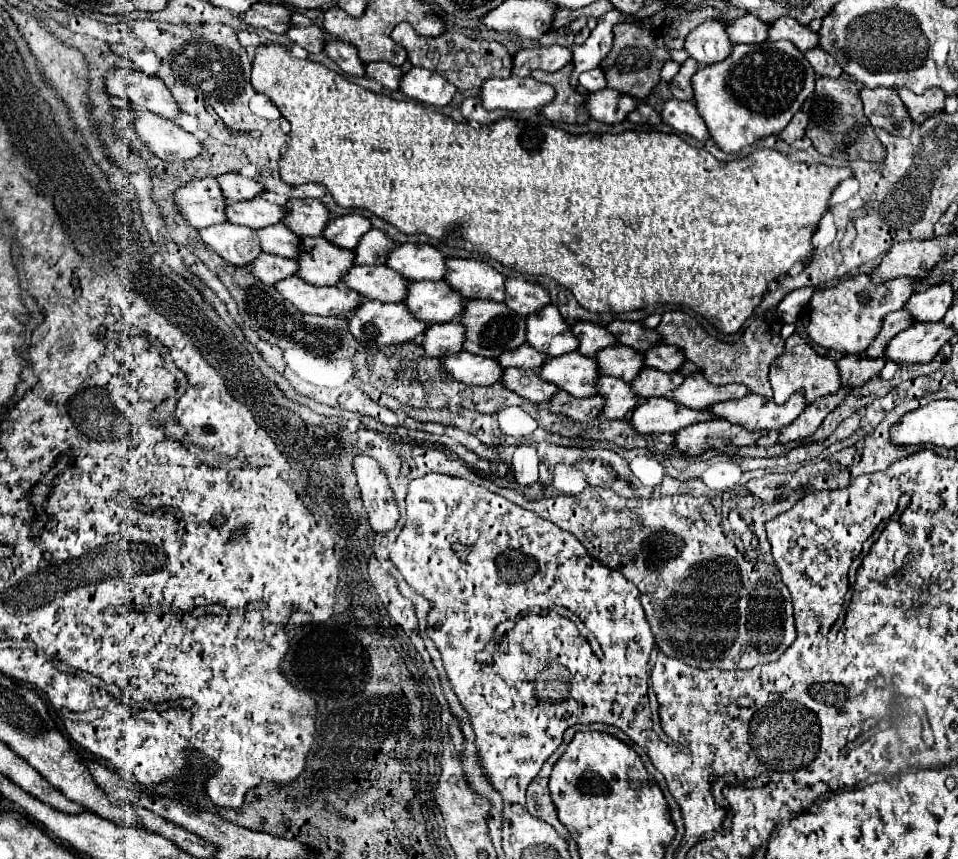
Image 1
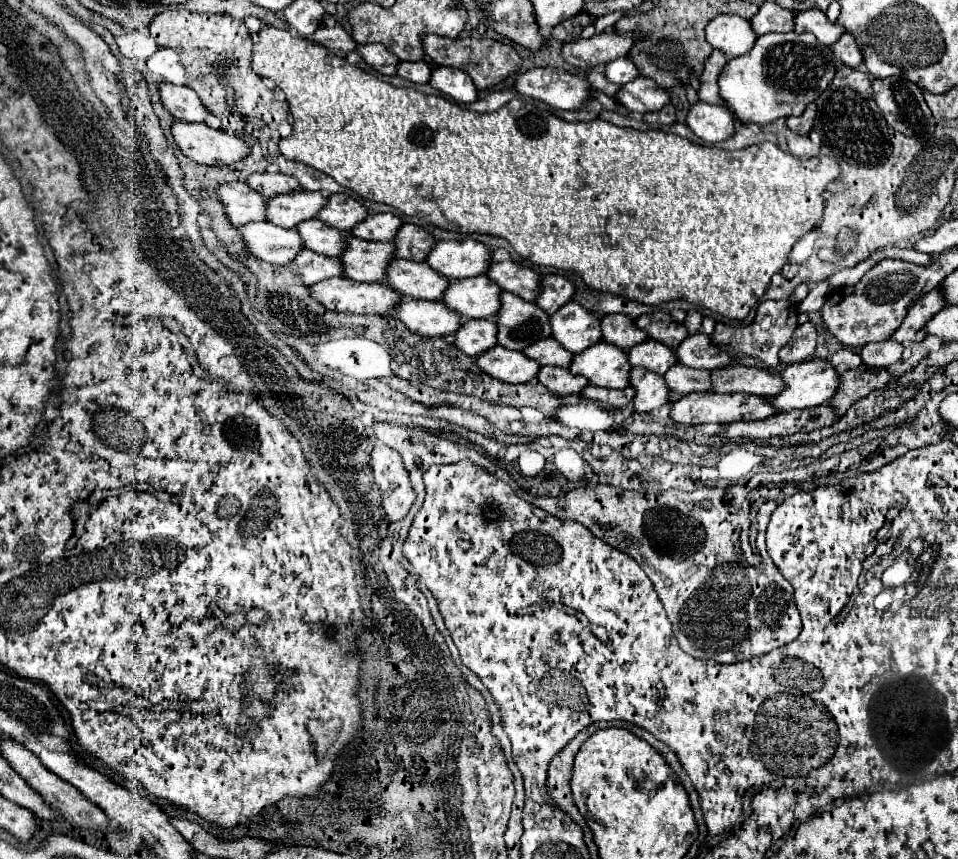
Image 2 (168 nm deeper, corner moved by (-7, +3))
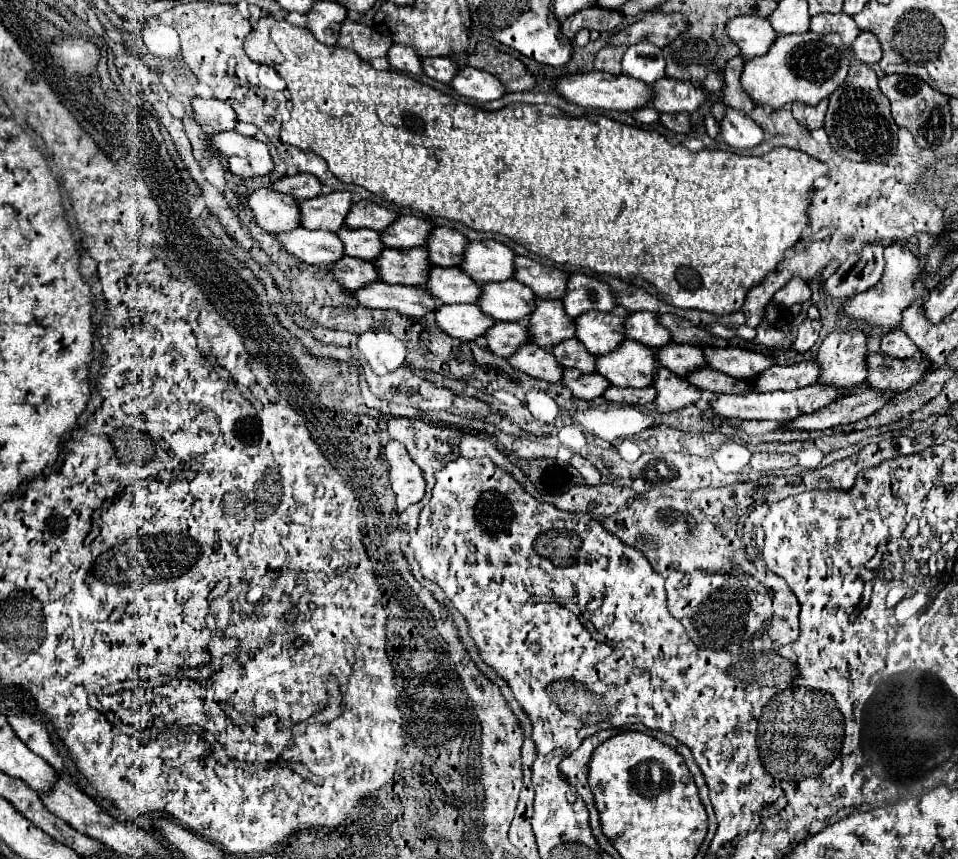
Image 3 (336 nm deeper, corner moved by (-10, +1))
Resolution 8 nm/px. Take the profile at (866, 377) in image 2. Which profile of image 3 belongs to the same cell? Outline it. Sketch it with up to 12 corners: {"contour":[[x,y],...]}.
{"contour":[[871,352],[869,388],[905,392],[931,370],[925,356]]}

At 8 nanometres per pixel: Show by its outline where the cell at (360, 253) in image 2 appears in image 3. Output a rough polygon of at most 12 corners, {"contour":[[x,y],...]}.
{"contour":[[385,248],[373,262],[387,284],[421,286],[425,248]]}

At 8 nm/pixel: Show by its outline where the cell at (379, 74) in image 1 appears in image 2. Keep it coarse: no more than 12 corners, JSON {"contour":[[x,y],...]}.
{"contour":[[398,62],[396,76],[414,84],[430,80],[430,64]]}

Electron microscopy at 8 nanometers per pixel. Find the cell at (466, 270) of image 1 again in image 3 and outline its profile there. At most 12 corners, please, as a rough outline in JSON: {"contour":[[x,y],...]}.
{"contour":[[517,256],[515,280],[543,300],[565,298],[567,272]]}

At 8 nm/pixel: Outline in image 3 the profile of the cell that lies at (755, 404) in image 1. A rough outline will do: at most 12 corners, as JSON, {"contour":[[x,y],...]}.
{"contour":[[863,330],[831,332],[817,352],[819,384],[867,380]]}

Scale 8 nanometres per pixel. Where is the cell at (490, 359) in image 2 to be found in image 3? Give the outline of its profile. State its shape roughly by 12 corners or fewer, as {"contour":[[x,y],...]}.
{"contour":[[521,346],[509,364],[561,384],[563,366],[541,346]]}

